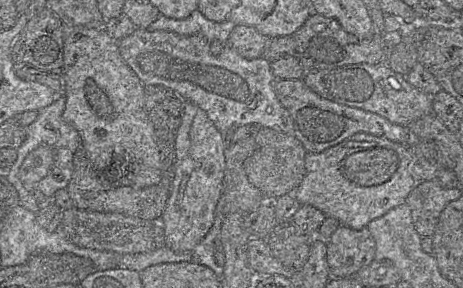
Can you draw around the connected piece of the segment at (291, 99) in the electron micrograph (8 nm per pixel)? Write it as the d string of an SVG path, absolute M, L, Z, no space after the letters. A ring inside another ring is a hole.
M277 79L274 83L274 90L280 103L292 117L295 137L301 141L307 152L321 153L358 132L386 138L409 148L415 147L421 141L408 126L392 123L373 112L322 98L310 89L303 79Z

